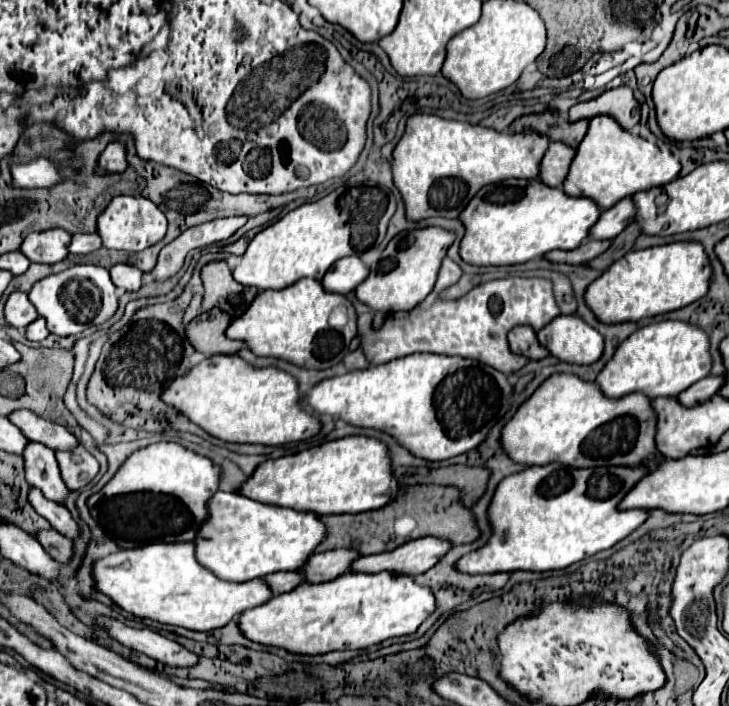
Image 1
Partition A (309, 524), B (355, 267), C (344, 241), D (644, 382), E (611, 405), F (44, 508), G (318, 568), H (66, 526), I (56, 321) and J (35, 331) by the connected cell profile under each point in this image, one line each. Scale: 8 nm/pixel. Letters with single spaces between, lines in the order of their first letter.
A
B
C
D
E
F H
G
I
J

